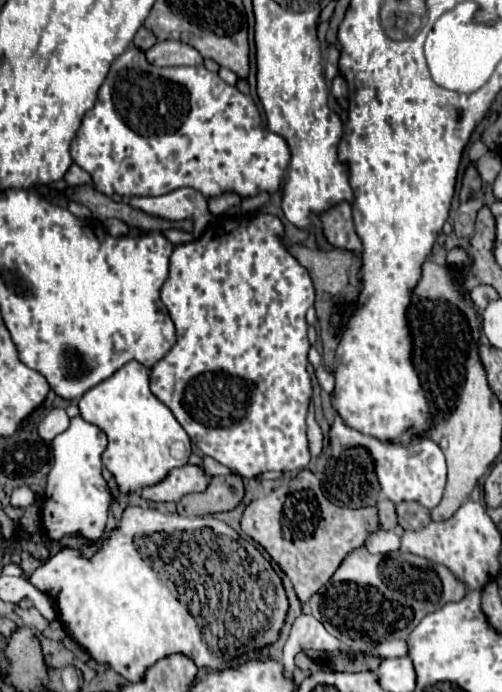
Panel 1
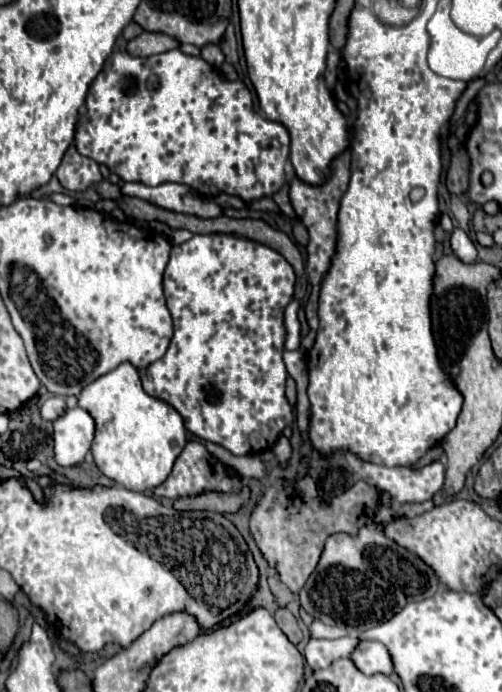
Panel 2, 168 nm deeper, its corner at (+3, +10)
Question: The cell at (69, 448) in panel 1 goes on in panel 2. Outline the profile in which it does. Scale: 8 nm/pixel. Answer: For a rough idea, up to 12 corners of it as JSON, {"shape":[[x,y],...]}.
{"shape":[[80,407],[54,421],[54,459],[84,463],[96,423]]}

